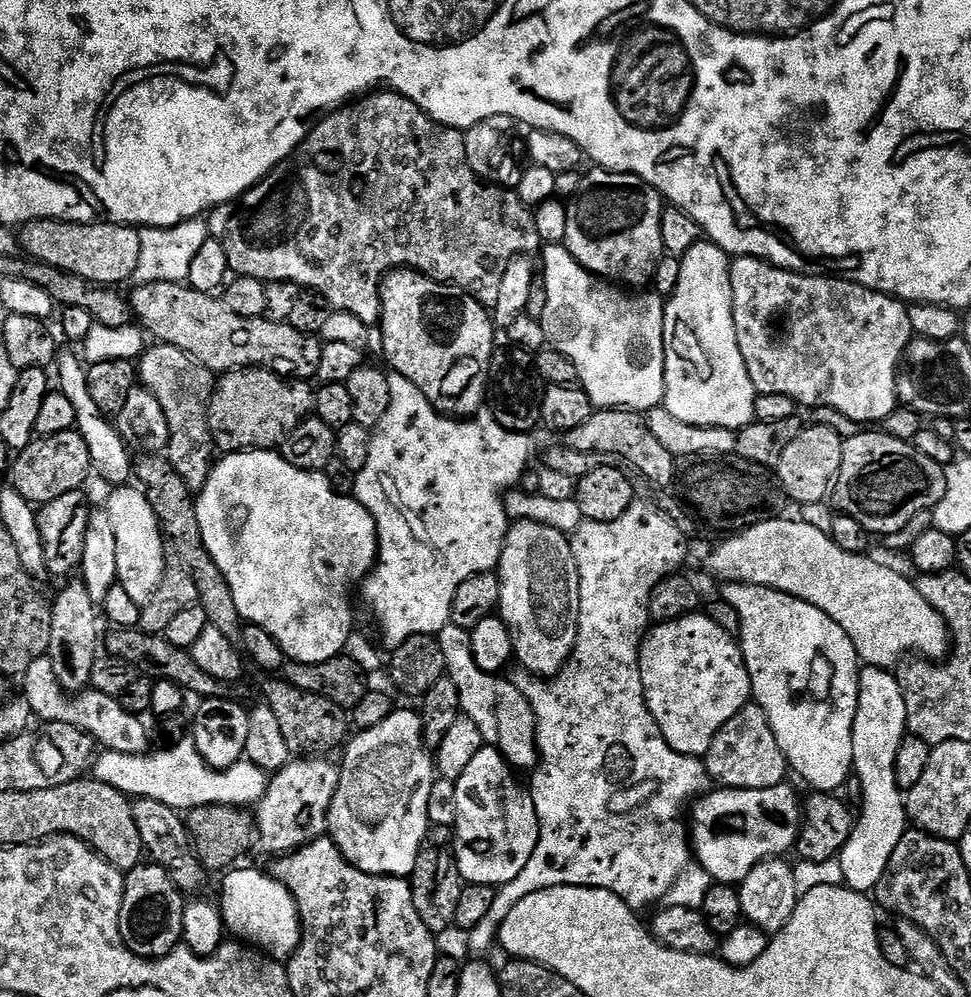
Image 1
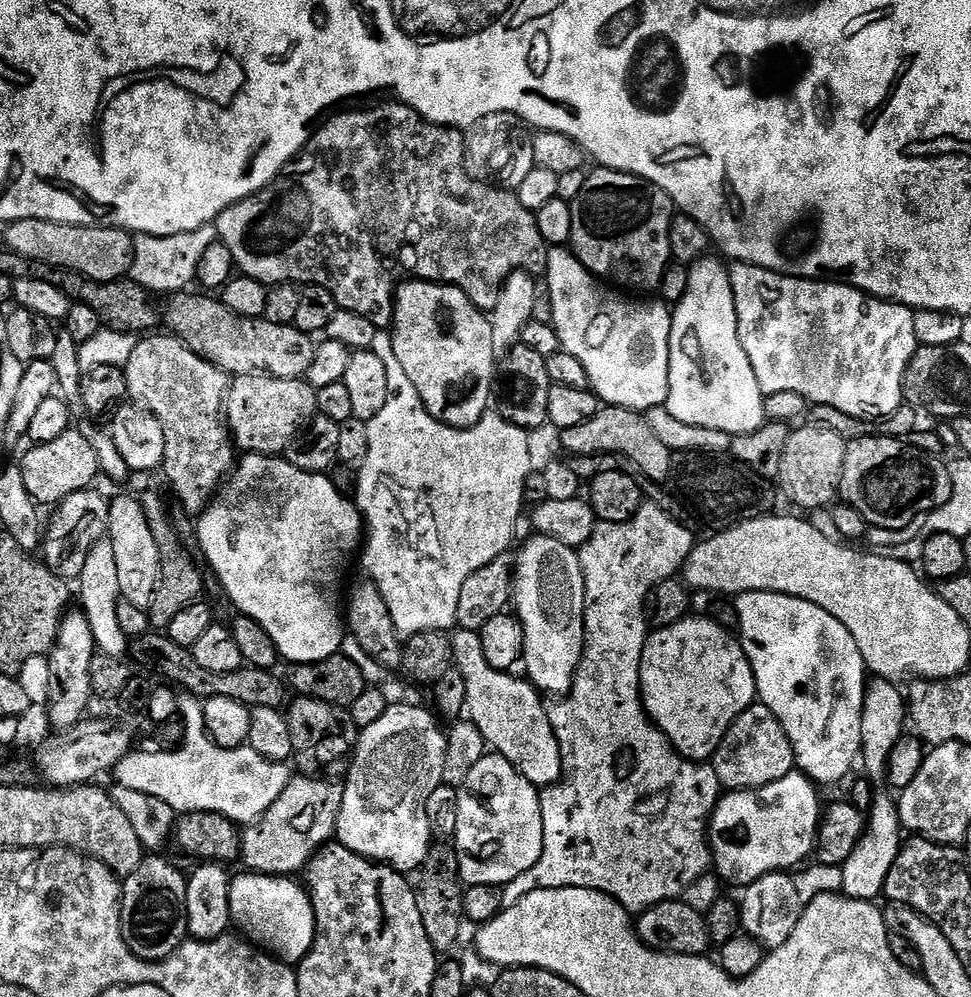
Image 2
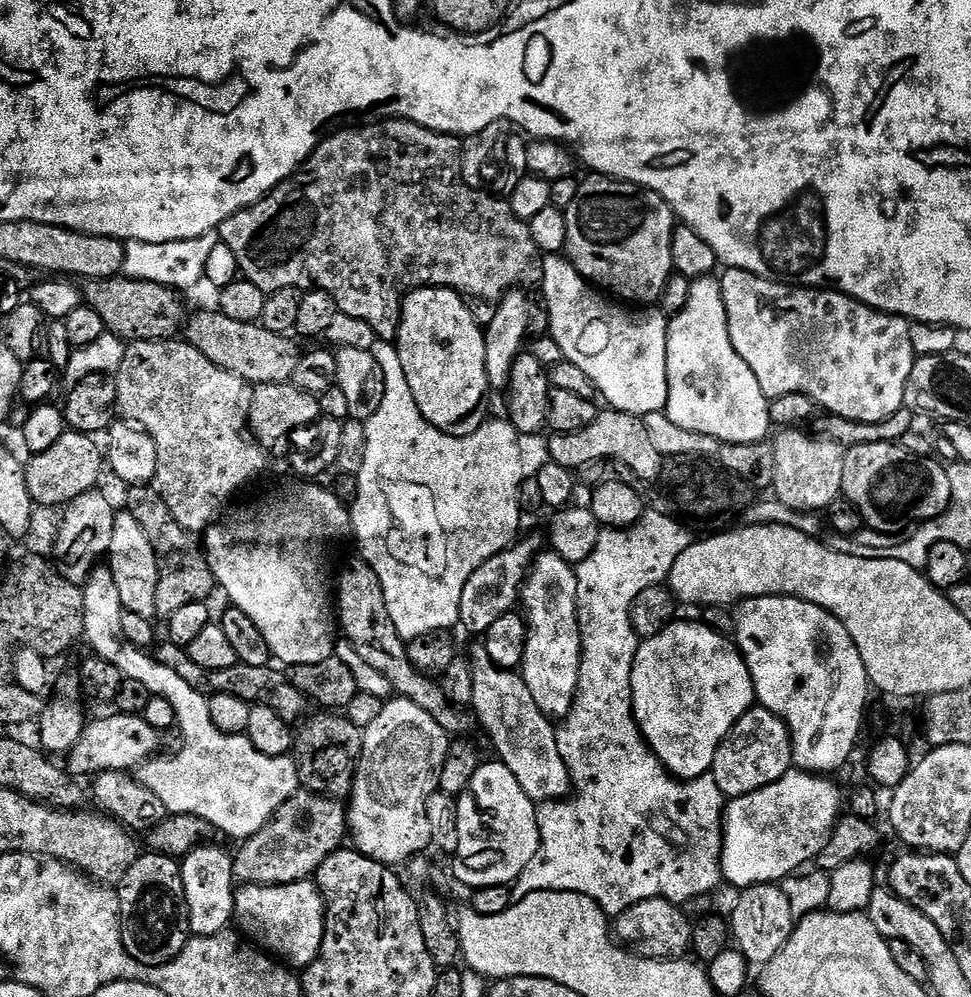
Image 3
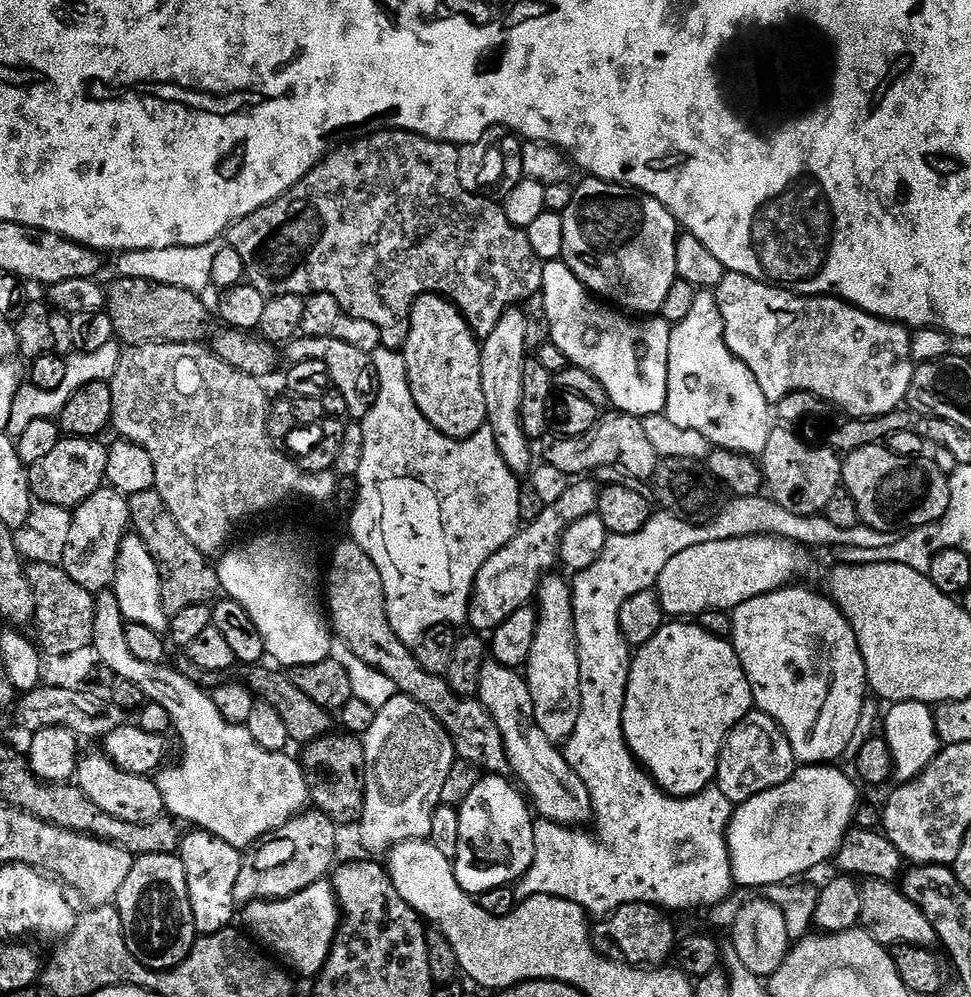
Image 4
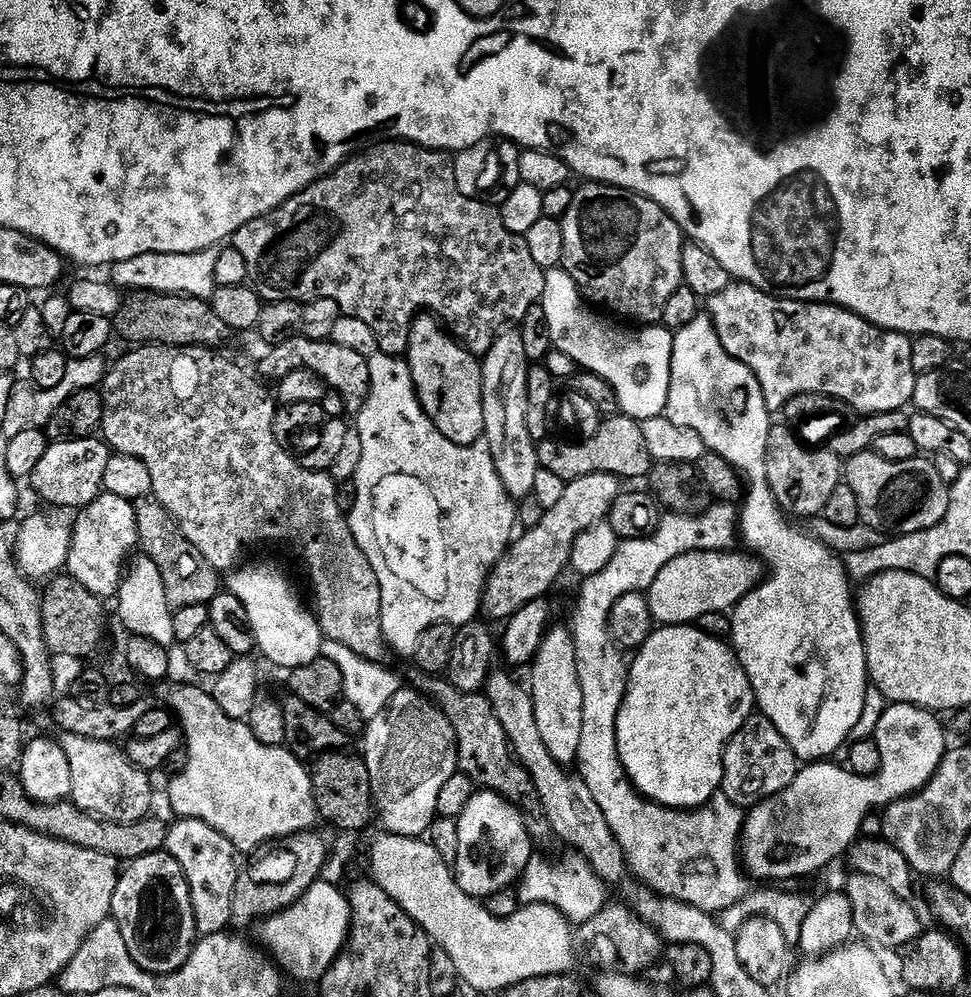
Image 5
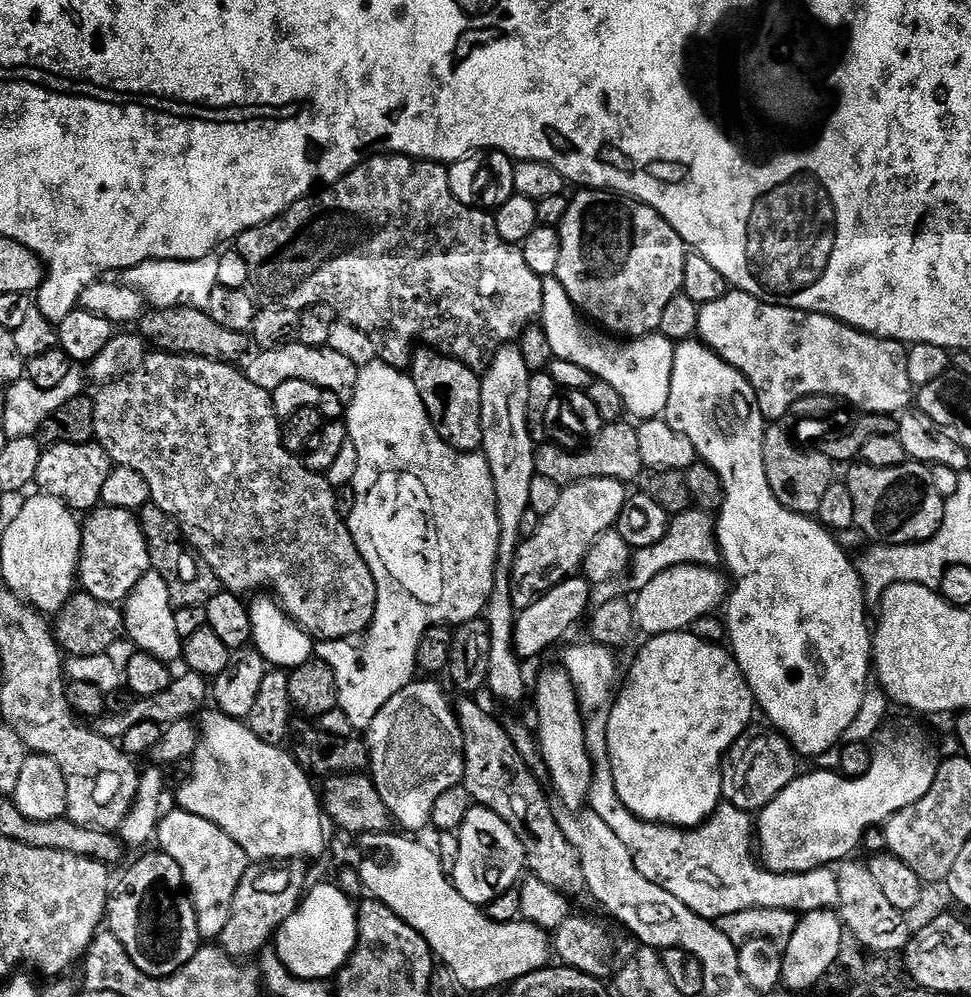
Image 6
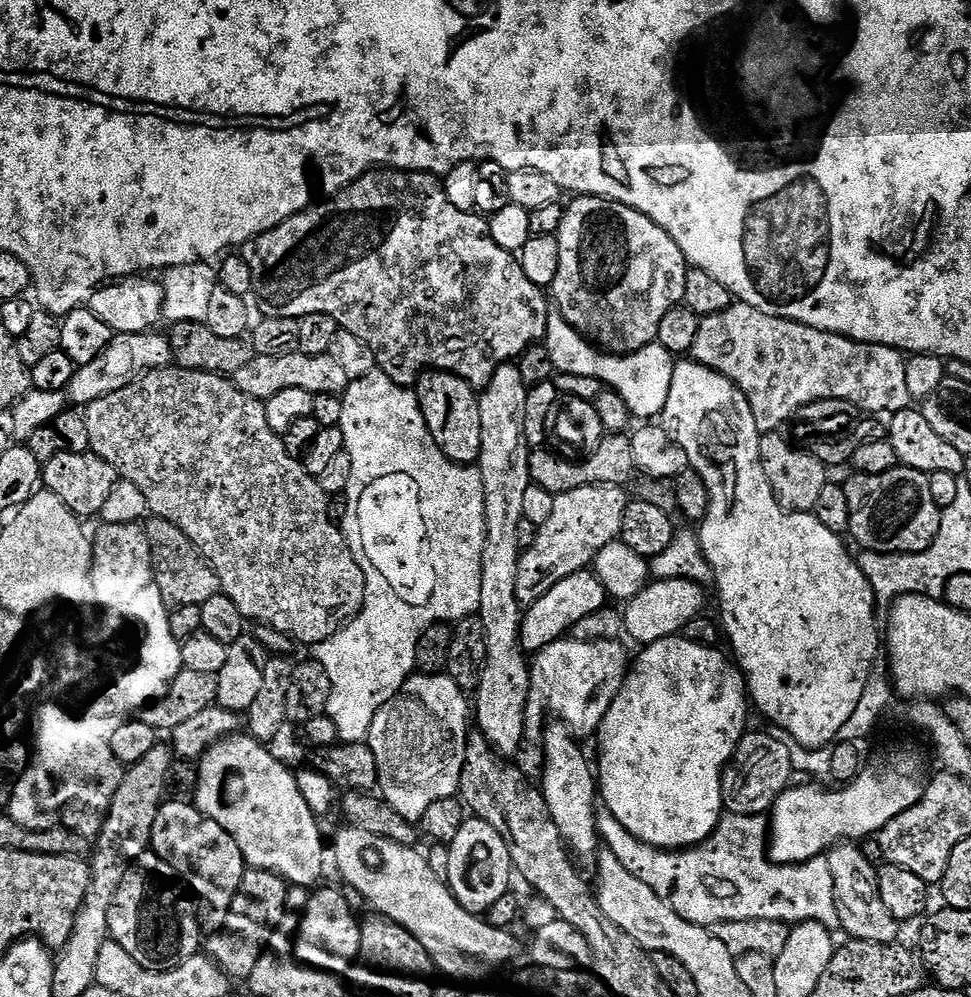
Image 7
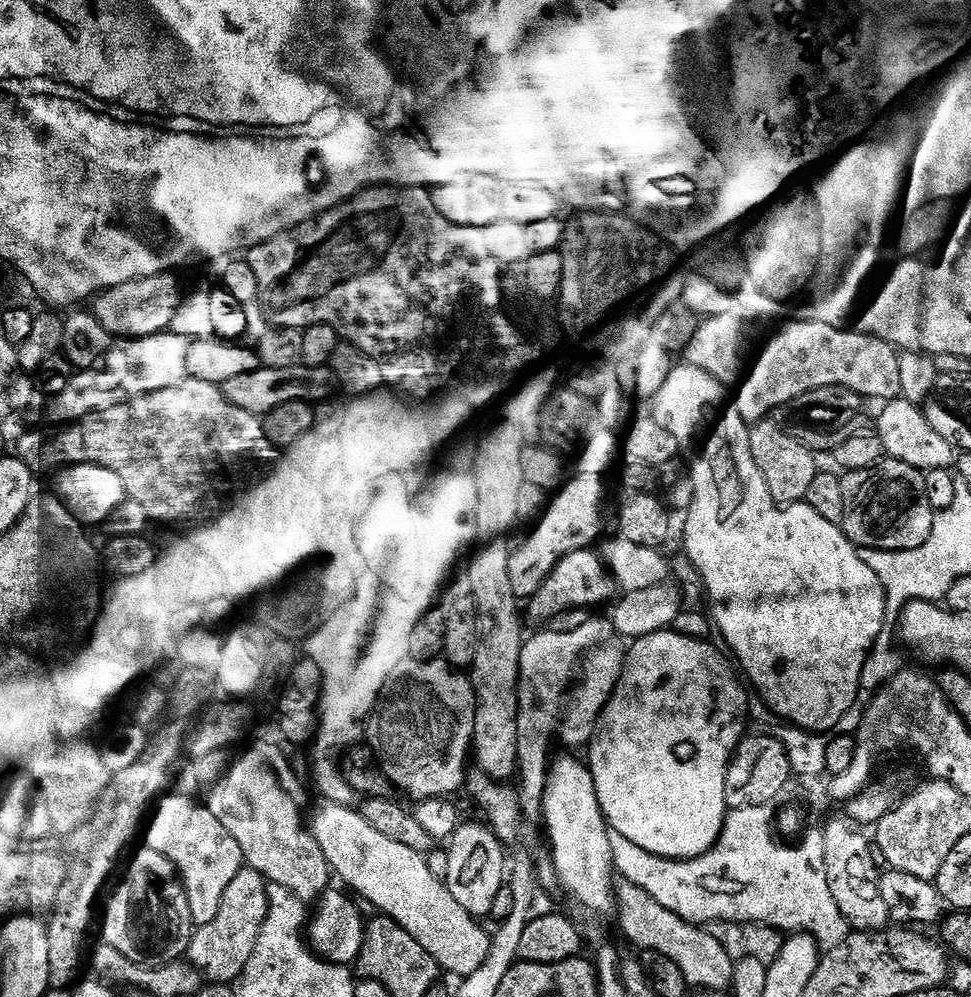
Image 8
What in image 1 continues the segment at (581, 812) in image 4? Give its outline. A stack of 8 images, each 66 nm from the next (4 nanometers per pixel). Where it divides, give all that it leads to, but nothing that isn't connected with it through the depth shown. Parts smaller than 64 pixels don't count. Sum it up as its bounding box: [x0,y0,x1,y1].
[438,622,538,769]

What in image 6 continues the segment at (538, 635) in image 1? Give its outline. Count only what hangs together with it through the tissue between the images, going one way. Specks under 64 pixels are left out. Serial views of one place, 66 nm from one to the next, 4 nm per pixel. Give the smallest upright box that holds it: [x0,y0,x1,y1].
[534,667,592,810]

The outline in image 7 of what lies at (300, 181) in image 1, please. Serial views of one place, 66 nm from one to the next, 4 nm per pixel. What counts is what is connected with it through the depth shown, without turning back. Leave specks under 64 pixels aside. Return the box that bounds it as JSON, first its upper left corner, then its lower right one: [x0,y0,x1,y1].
[242,166,550,390]

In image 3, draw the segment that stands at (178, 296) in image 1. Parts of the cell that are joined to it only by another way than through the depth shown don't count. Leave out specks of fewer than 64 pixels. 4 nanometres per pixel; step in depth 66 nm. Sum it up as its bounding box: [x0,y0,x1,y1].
[186,310,302,386]

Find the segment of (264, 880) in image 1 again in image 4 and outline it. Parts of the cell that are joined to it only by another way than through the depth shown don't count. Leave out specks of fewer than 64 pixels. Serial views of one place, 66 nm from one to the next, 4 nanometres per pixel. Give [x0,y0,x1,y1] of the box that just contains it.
[242,879,340,978]

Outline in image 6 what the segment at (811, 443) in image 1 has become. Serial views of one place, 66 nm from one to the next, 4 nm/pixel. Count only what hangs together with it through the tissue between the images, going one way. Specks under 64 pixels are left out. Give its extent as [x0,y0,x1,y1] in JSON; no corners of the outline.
[764,426,834,516]

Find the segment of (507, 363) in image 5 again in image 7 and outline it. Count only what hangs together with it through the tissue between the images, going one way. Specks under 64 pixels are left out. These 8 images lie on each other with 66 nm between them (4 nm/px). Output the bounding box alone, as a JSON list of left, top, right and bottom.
[474,363,532,758]

